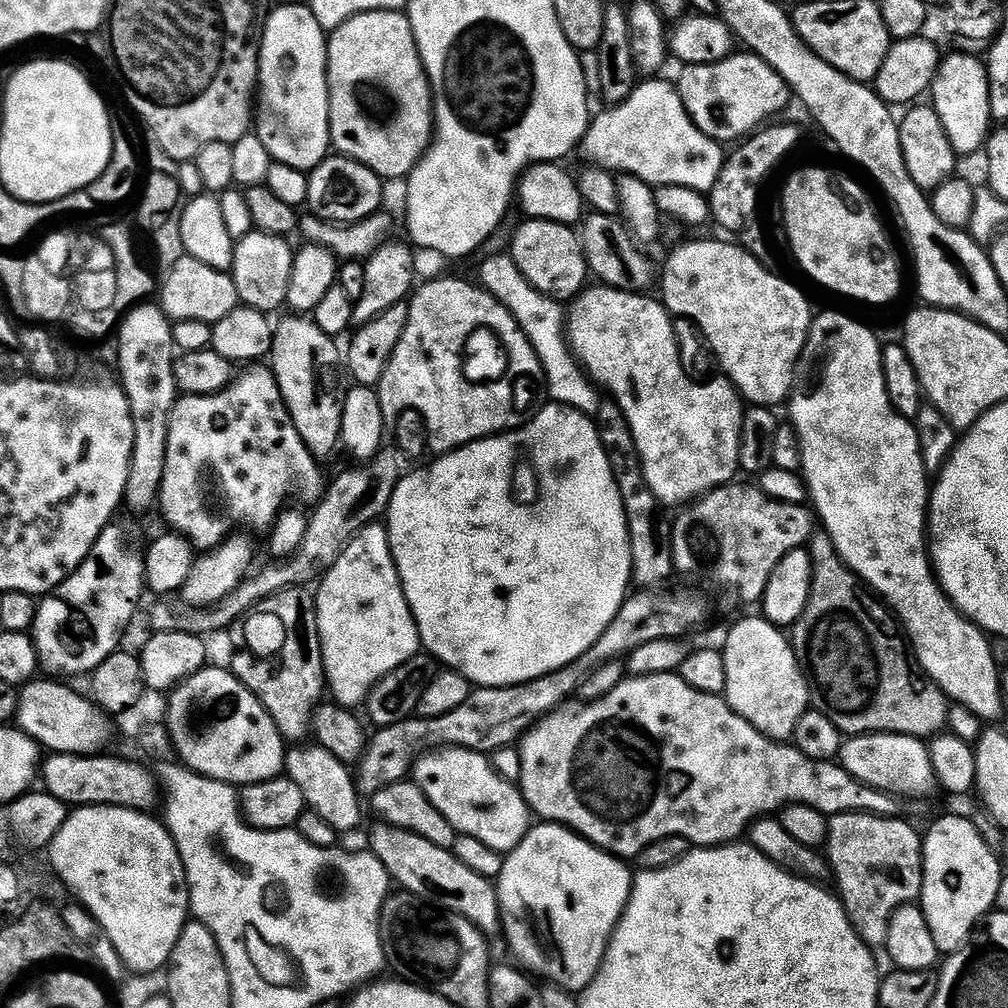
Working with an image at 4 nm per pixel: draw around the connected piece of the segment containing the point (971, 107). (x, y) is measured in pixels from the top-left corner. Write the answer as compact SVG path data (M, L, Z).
M958 50L953 56L945 55L932 82L931 96L930 106L938 114L942 130L946 130L946 138L950 138L950 146L954 146L957 157L972 156L979 148L980 152L987 145L994 128L985 61L979 55L965 50Z

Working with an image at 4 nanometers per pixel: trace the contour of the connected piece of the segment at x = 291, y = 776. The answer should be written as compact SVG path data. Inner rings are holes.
M308 743L287 749L284 767L288 779L295 782L298 790L302 790L305 805L322 818L326 818L326 822L330 822L330 826L338 834L354 831L360 824L362 797L356 791L356 781L349 765L334 758L334 754L330 754L330 750L326 750L320 744ZM304 746L305 748L300 748Z

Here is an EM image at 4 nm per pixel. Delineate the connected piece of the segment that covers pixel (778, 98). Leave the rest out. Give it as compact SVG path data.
M749 50L741 51L713 64L681 67L680 80L675 81L690 119L702 134L717 142L740 142L752 136L787 106L788 98L790 100L787 82L770 65Z

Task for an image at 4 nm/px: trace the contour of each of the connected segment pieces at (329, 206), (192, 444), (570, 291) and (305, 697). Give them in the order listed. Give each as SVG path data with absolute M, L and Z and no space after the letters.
M332 154L322 163L313 167L308 176L307 211L317 216L316 220L329 224L357 224L381 211L380 203L384 200L385 181L378 174L360 164L349 160L347 156Z
M252 366L241 372L244 373L241 376L239 373L221 392L209 396L181 395L168 419L166 466L158 493L158 508L160 506L167 527L187 536L196 550L217 548L228 539L239 520L256 528L271 529L285 507L284 499L291 492L311 502L319 501L322 496L317 457L309 452L293 426L271 367Z
M553 220L523 221L525 224L512 236L512 249L510 255L514 266L542 294L561 302L571 301L580 295L586 287L590 273L588 264L584 261L584 252L580 248L577 233L569 225L556 224Z
M285 590L276 592L272 596L265 598L265 600L258 601L244 616L230 628L230 634L232 634L232 664L230 663L230 671L238 677L243 684L247 686L249 690L254 694L254 698L258 698L258 702L262 702L262 706L270 714L270 718L274 718L274 722L278 726L280 735L284 737L285 741L288 742L300 742L305 739L304 735L309 735L312 727L313 715L321 703L322 697L326 692L326 681L324 679L324 663L320 658L320 635L316 633L316 622L313 613L304 605L304 600L299 596L301 594L296 590Z

